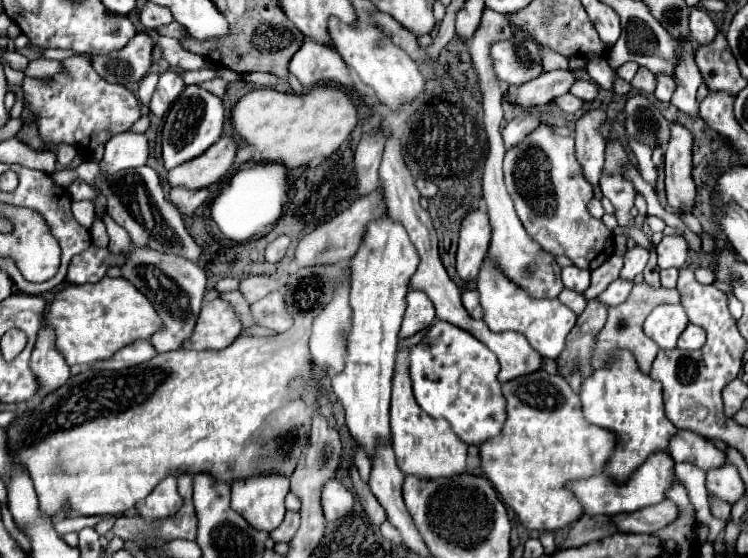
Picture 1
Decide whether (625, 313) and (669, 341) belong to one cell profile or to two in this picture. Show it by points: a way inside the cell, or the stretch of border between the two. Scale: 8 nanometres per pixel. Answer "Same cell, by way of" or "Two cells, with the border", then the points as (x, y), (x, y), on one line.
Two cells, with the border (659, 349), (659, 346), (644, 334), (644, 322), (656, 306), (680, 303)

